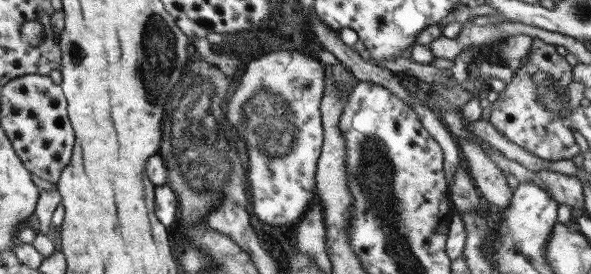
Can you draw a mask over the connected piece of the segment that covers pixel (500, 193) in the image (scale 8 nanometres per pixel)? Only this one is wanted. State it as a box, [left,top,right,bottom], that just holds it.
[458,138,513,210]

